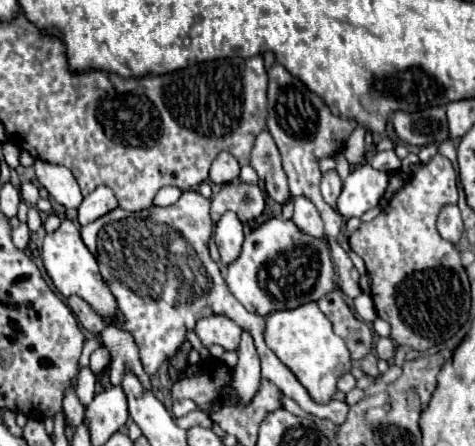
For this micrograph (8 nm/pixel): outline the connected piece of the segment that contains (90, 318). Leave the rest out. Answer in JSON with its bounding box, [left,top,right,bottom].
[68,295,108,335]

